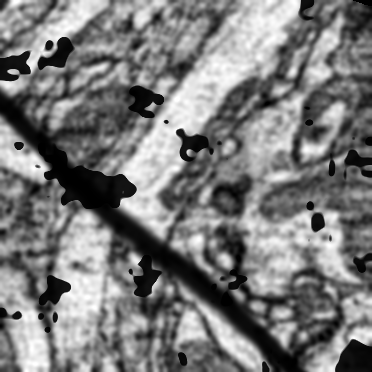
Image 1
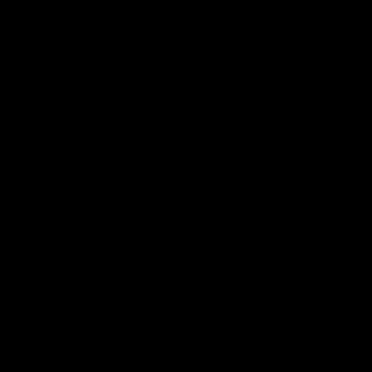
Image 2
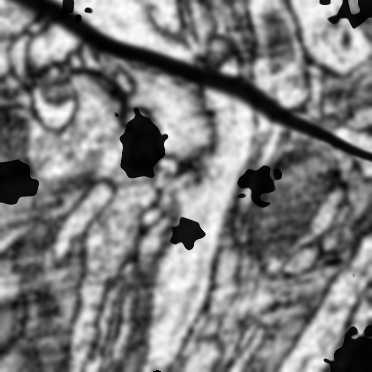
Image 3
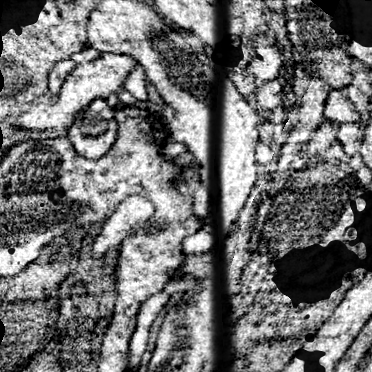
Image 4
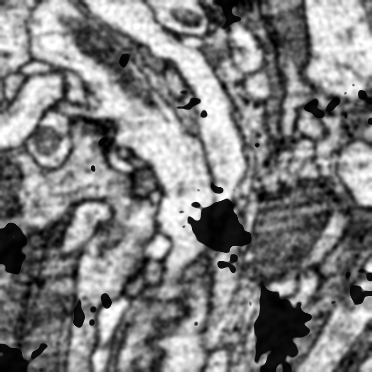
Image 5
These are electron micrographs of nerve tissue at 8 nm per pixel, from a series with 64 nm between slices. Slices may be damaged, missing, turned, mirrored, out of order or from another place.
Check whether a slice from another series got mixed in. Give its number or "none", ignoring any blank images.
none

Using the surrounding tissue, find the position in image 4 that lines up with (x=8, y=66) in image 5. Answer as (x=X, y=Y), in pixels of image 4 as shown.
(x=59, y=53)

